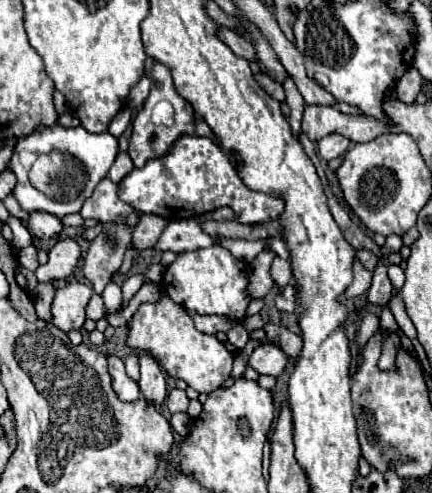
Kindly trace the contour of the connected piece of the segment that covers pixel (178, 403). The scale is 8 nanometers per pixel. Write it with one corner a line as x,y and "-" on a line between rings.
173,389
173,391
169,391
169,395
167,395
167,405
169,405
169,411
171,411
171,413
187,411
187,407
189,407
189,397
187,397
185,391
181,391
181,389

